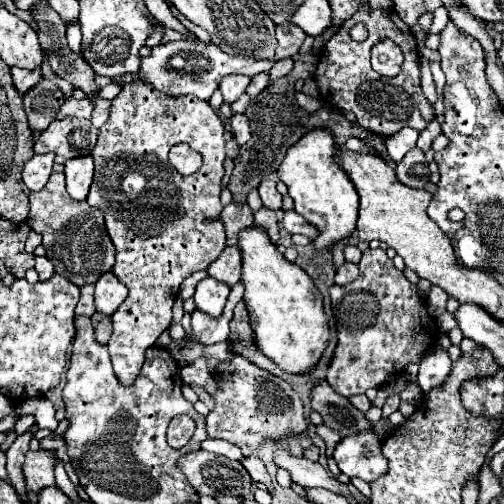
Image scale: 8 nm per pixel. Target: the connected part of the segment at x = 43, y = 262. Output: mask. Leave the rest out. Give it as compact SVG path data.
M36 257L36 267L34 267L40 275L40 281L48 281L54 275L54 267L50 263L48 257Z

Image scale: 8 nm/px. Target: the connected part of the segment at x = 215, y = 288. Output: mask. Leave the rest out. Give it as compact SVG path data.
M206 277L198 283L196 293L194 293L196 309L210 315L210 317L220 317L220 313L226 305L228 293L230 293L230 287L226 283L216 281L212 277Z

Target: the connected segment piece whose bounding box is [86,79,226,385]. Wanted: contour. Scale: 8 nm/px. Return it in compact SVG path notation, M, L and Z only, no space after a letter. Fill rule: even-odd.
M140 79L122 85L120 95L112 101L108 121L100 127L96 147L92 149L94 181L86 201L104 213L106 229L116 245L116 265L112 271L130 291L126 301L112 315L114 333L108 343L112 367L122 385L130 385L138 377L144 365L144 351L168 329L180 283L194 271L206 269L226 247L224 225L218 221L222 211L220 181L224 175L222 163L226 159L224 145L224 125L208 101L194 95L170 97ZM176 143L188 143L194 151L200 151L202 167L198 173L184 177L170 165L168 151Z

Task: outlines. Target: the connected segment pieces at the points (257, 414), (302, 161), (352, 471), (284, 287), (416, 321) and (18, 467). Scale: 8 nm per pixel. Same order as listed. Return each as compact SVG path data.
M234 355L234 359L224 363L224 365L214 363L214 361L198 359L194 365L182 369L182 379L188 385L194 385L194 383L202 385L214 397L216 407L206 417L206 431L208 431L208 437L212 437L212 439L226 439L234 445L244 447L244 449L258 449L258 445L262 441L272 441L272 437L286 439L288 431L294 431L294 433L304 433L306 431L304 407L302 407L300 397L292 391L292 387L286 381L282 381L278 377L272 377L264 369L252 365L248 359L244 359L240 355Z
M312 129L312 133L306 133L288 149L278 167L278 177L286 183L296 213L320 229L320 239L314 241L318 249L326 249L348 237L356 229L358 219L358 193L348 173L334 161L336 147L338 145L328 129Z
M372 427L342 439L334 451L334 459L340 471L350 479L360 477L372 483L388 473L388 459L382 453L382 441Z
M244 229L238 245L242 249L242 283L246 287L244 303L250 313L258 349L282 371L308 375L330 343L328 319L324 315L320 291L296 263L282 257L264 229Z
M366 249L362 253L362 259L358 261L358 269L360 269L360 275L356 281L344 287L338 287L338 285L330 287L332 311L334 311L336 327L338 327L338 347L328 367L328 383L336 393L344 397L366 393L366 389L380 387L386 381L398 377L408 363L418 361L420 355L426 353L426 349L434 341L434 331L438 331L436 319L428 315L426 303L418 295L416 285L412 285L404 277L404 273L394 267L392 259L386 255L384 249Z
M32 431L16 437L12 447L6 451L6 471L8 471L10 483L24 503L28 503L28 499L26 499L26 481L24 481L22 465L24 465L24 457L30 449L30 439L32 439Z

